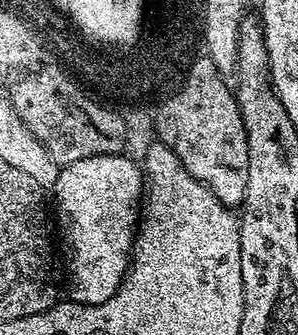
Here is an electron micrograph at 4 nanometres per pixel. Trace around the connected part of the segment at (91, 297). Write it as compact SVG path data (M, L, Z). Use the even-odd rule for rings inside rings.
M126 154L117 156L93 156L92 158L71 159L70 163L59 167L58 177L52 185L52 204L58 207L58 220L56 216L56 228L62 231L62 240L70 247L70 296L69 299L76 304L99 304L108 302L118 293L122 286L122 279L126 277L126 269L129 268L132 259L132 245L140 223L140 209L144 203L144 172L126 157Z

